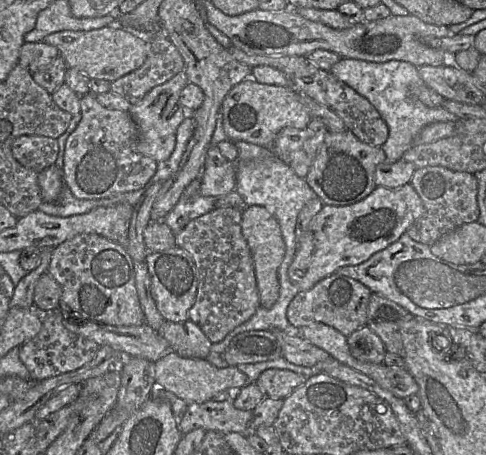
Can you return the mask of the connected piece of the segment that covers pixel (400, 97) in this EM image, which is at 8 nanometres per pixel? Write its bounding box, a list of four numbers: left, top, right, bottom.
[329,59,458,162]

